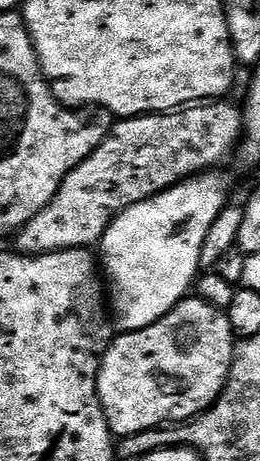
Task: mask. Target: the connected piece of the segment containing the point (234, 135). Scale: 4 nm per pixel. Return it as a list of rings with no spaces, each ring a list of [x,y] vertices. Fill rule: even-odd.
[[[215,99],[210,103],[195,103],[170,113],[156,113],[142,117],[116,120],[107,138],[85,158],[61,183],[57,195],[17,234],[18,252],[52,253],[62,249],[86,249],[102,242],[105,231],[118,213],[141,203],[158,193],[173,188],[181,181],[214,170],[231,152],[236,152],[243,137],[243,114],[240,106],[230,105],[230,100]]]

